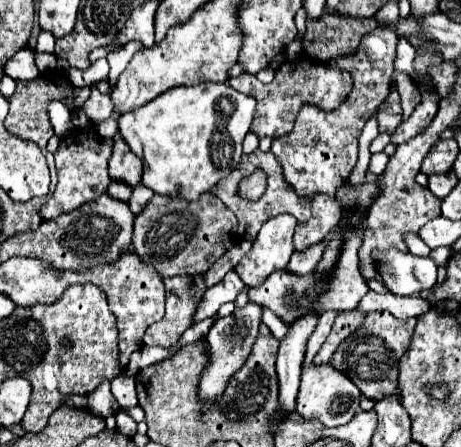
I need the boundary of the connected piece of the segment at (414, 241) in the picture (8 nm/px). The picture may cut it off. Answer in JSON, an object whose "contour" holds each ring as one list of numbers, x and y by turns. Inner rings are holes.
{"contour":[[405,235,405,245,413,255,429,255,429,247,423,243,423,239,419,235]]}

